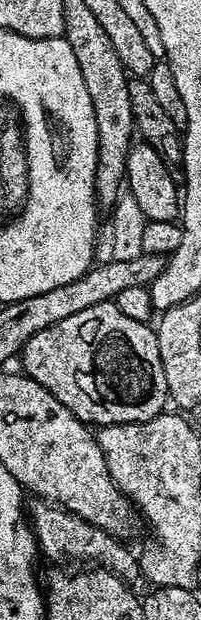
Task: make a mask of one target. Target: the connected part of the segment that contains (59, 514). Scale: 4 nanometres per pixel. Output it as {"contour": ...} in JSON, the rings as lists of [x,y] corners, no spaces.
{"contour":[[[32,497],[26,503],[26,515],[30,520],[32,534],[36,537],[38,551],[44,555],[52,565],[68,565],[75,559],[93,559],[97,568],[112,571],[118,578],[132,581],[135,575],[141,574],[137,556],[121,540],[115,539],[110,533],[98,529],[98,525],[90,525],[82,517],[70,513],[59,505],[50,505],[48,500]]]}

